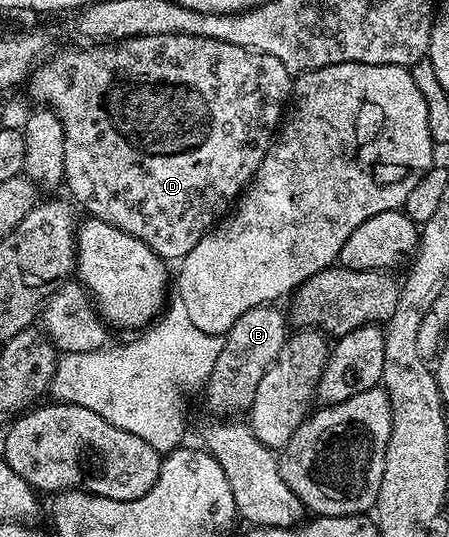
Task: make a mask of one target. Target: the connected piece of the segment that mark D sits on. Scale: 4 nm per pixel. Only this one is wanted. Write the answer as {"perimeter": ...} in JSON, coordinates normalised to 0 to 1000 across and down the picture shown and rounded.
{"perimeter":[[[332,63],[330,67],[290,67],[285,74],[263,78],[238,78],[227,86],[185,86],[194,89],[140,89],[105,106],[76,134],[69,136],[58,151],[56,166],[80,188],[87,197],[102,197],[127,212],[127,220],[136,227],[136,235],[145,242],[145,317],[140,331],[145,350],[158,356],[156,371],[165,374],[178,389],[180,385],[194,393],[196,404],[214,410],[232,410],[252,421],[261,421],[261,428],[278,428],[278,436],[296,436],[296,443],[305,443],[314,451],[323,451],[323,458],[332,458],[332,466],[341,466],[352,473],[365,488],[396,488],[408,482],[412,473],[421,473],[421,466],[430,466],[430,458],[439,458],[439,451],[448,451],[448,443],[468,425],[479,423],[483,412],[521,382],[528,367],[539,359],[541,352],[559,339],[570,317],[581,309],[581,302],[590,294],[590,287],[604,276],[604,263],[617,251],[617,240],[624,236],[626,225],[635,216],[635,203],[641,199],[648,182],[648,166],[653,162],[653,136],[635,130],[635,123],[626,123],[626,115],[617,115],[617,108],[608,108],[608,101],[581,101],[563,93],[546,93],[546,86],[528,86],[519,78],[488,78],[483,71],[448,71],[430,63]]]}

